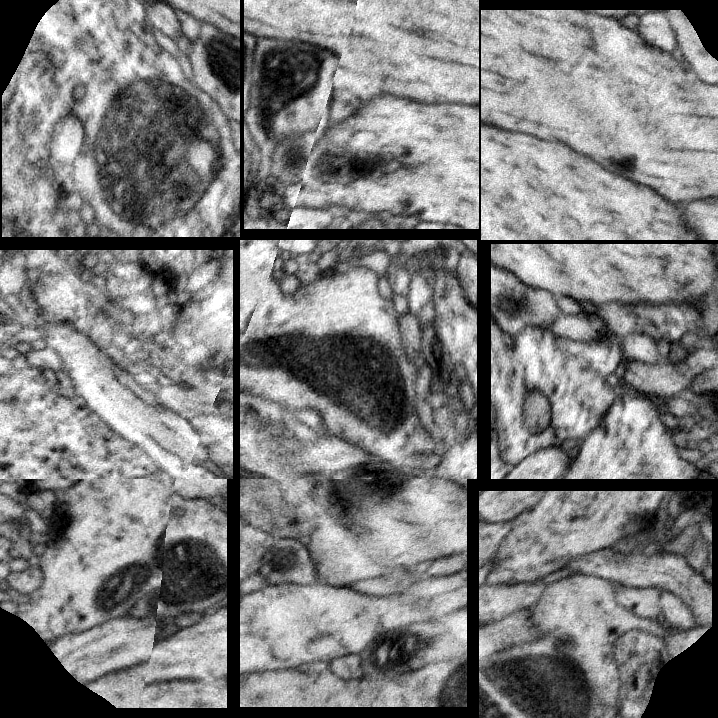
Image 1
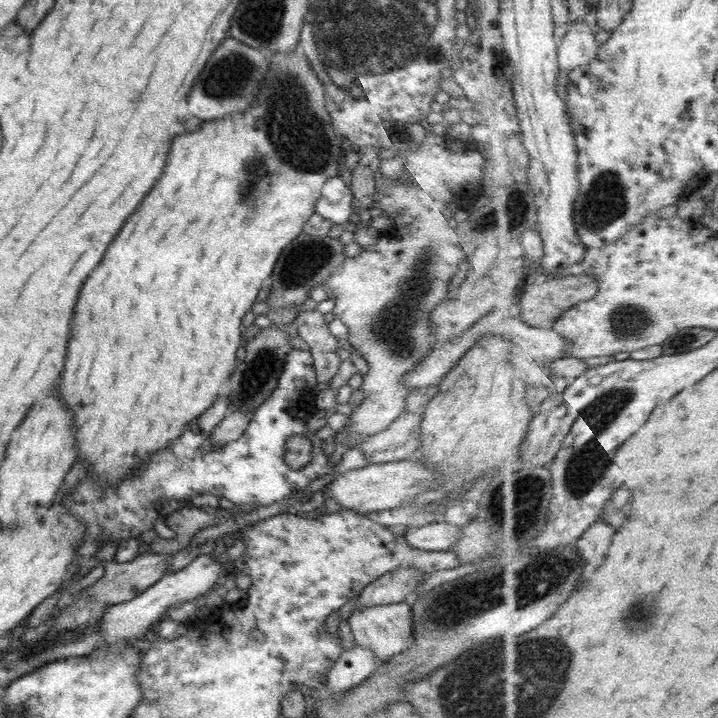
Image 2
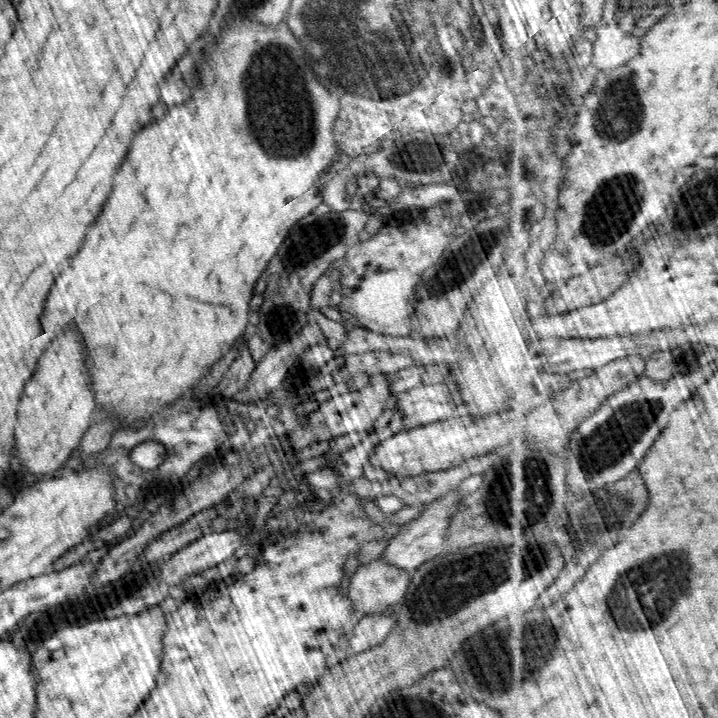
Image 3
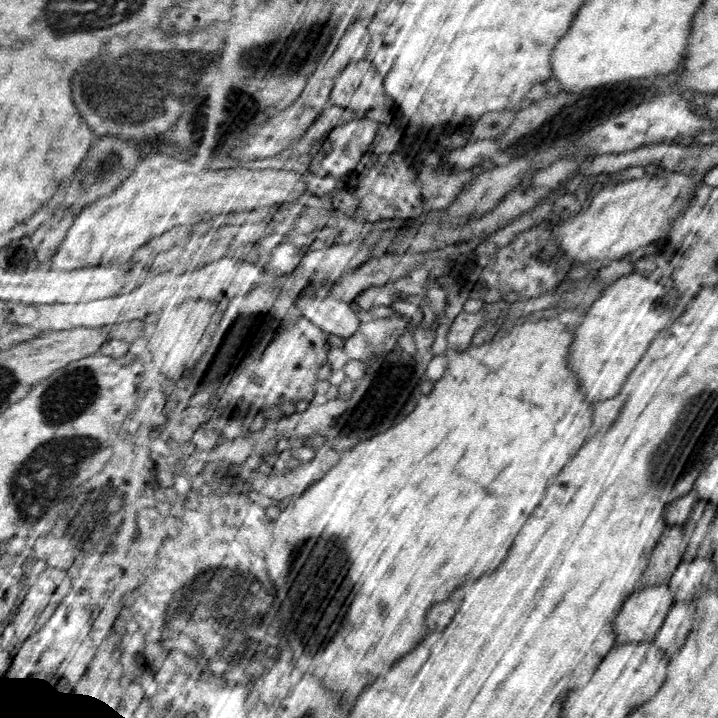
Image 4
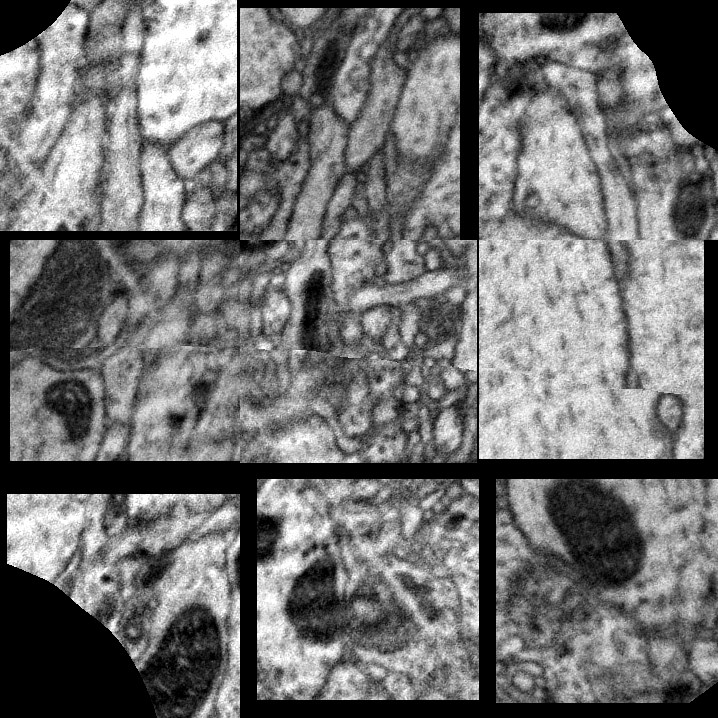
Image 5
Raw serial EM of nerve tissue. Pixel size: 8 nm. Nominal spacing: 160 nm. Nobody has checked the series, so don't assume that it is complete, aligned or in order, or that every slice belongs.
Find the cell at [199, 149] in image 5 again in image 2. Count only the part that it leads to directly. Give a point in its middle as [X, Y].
[383, 629]

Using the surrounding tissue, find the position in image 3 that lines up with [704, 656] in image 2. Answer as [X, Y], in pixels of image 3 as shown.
[704, 632]

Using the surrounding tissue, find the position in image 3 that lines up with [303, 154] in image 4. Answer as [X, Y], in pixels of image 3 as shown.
[416, 488]

